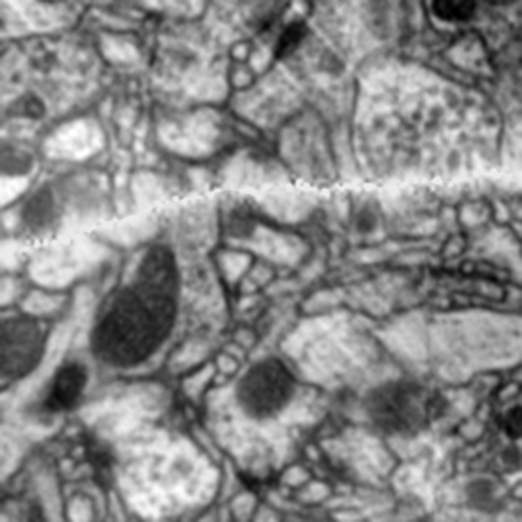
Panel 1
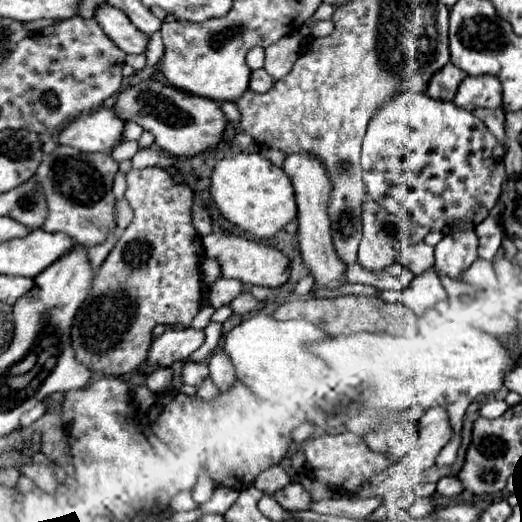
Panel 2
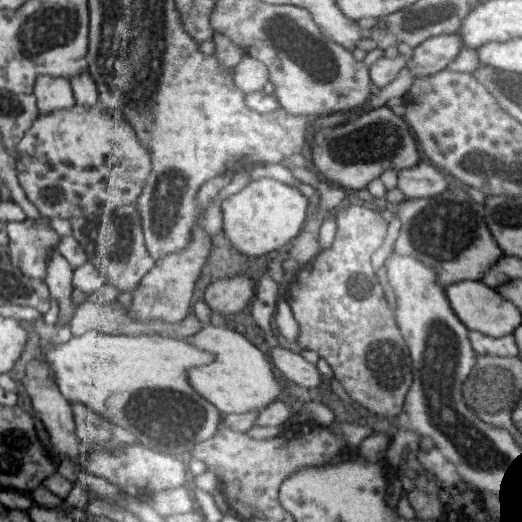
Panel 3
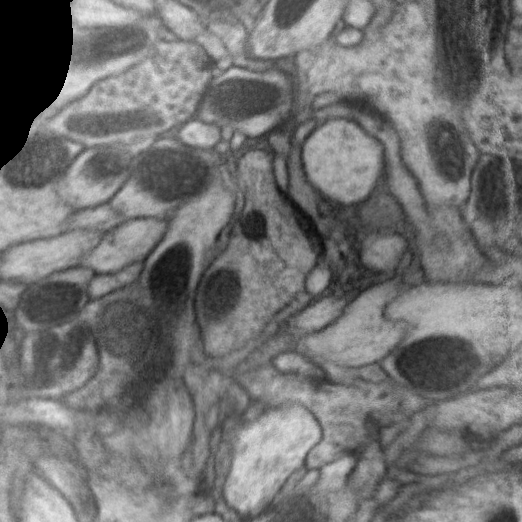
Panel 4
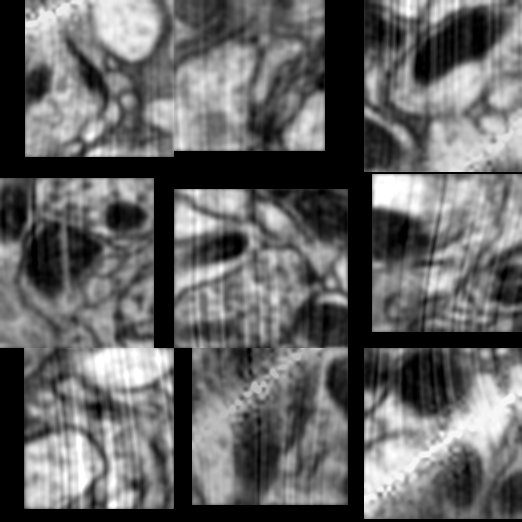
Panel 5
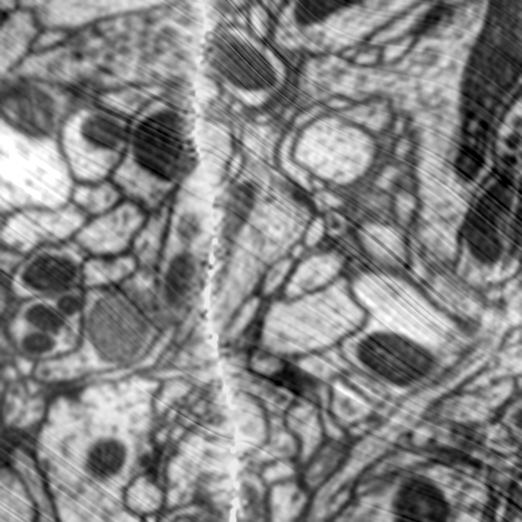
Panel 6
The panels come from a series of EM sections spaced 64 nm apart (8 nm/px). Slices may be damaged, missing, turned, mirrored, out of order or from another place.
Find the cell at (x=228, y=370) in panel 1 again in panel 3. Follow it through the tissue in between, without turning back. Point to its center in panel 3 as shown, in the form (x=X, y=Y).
(x=278, y=412)

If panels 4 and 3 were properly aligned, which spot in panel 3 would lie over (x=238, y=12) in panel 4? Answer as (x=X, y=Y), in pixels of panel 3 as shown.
(x=378, y=51)

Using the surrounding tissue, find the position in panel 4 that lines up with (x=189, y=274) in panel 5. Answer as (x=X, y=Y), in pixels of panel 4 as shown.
(x=98, y=65)

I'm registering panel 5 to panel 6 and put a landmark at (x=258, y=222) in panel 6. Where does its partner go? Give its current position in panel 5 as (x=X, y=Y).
(x=48, y=108)

